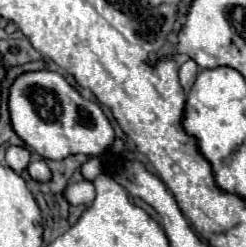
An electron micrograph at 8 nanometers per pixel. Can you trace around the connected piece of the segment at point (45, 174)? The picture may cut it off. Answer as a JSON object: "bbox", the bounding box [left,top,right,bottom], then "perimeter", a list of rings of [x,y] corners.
{"bbox":[27,159,52,182],"perimeter":[[[43,159],[31,161],[27,170],[30,176],[39,182],[47,182],[52,177],[51,171]]]}

